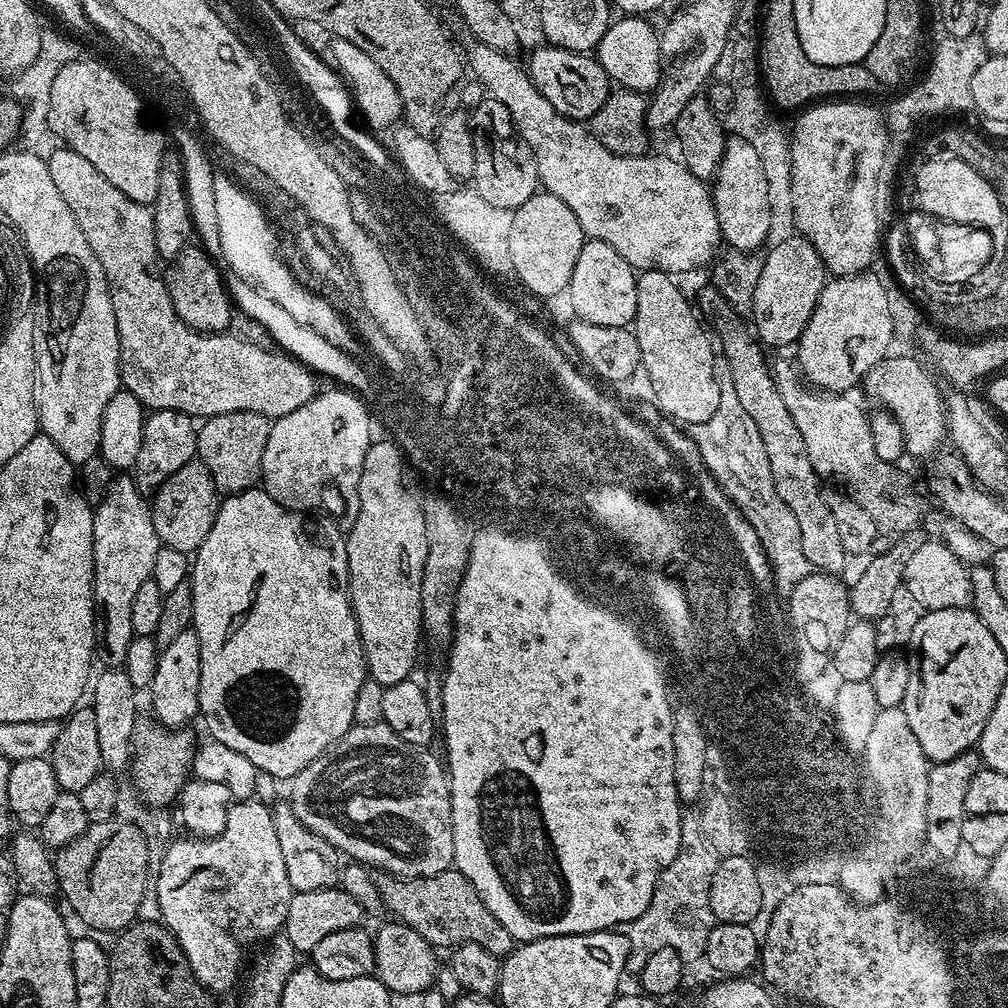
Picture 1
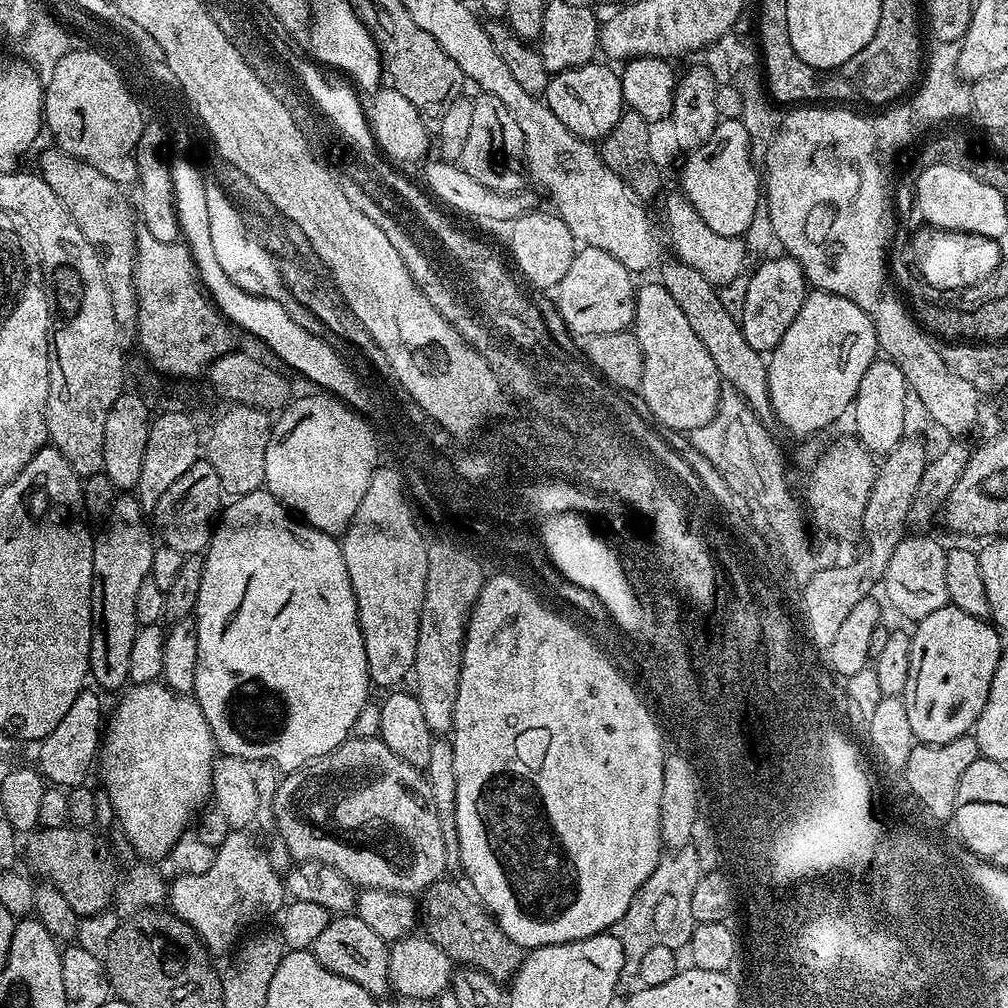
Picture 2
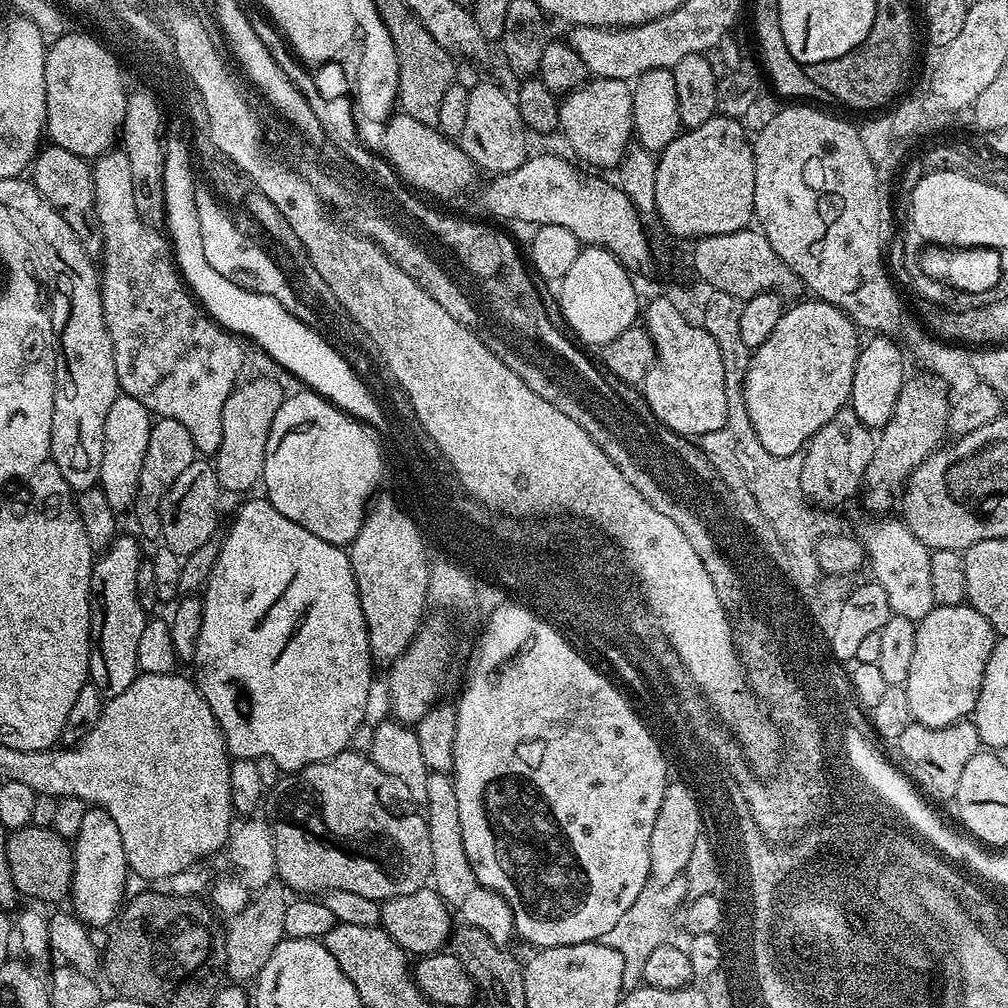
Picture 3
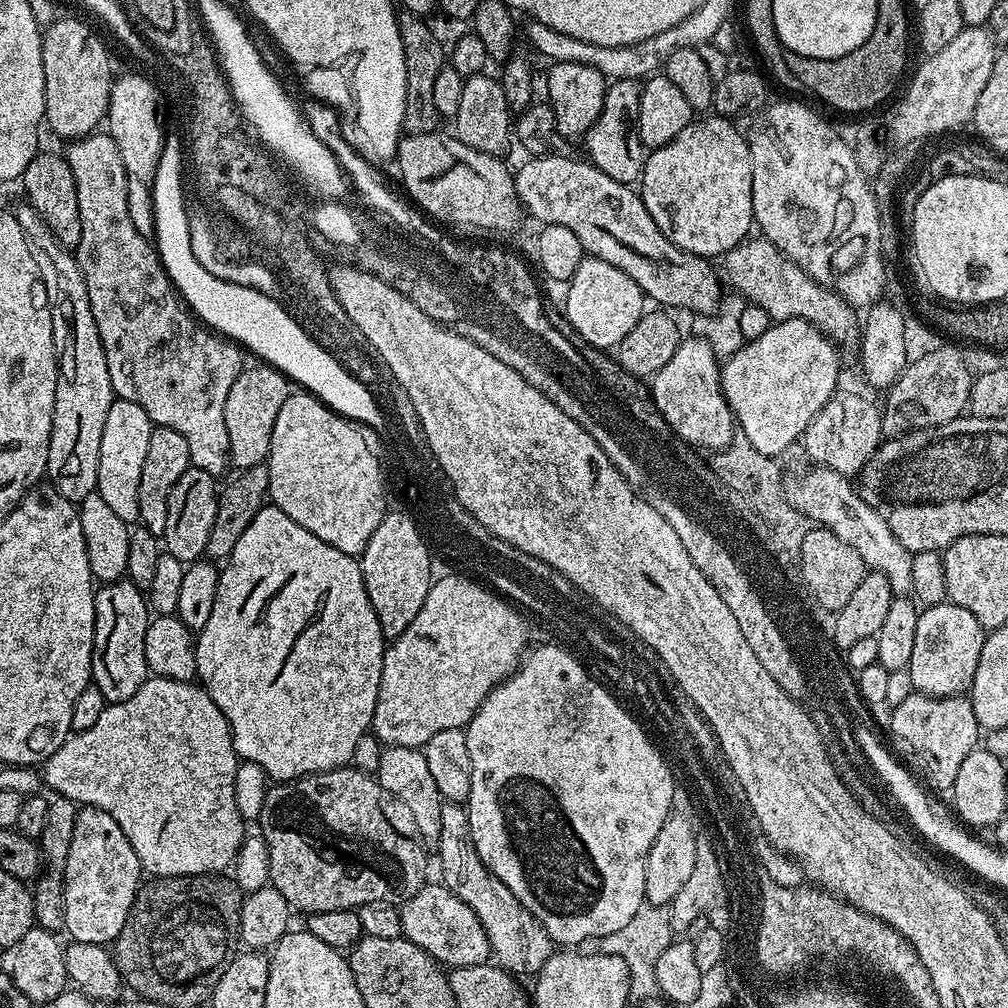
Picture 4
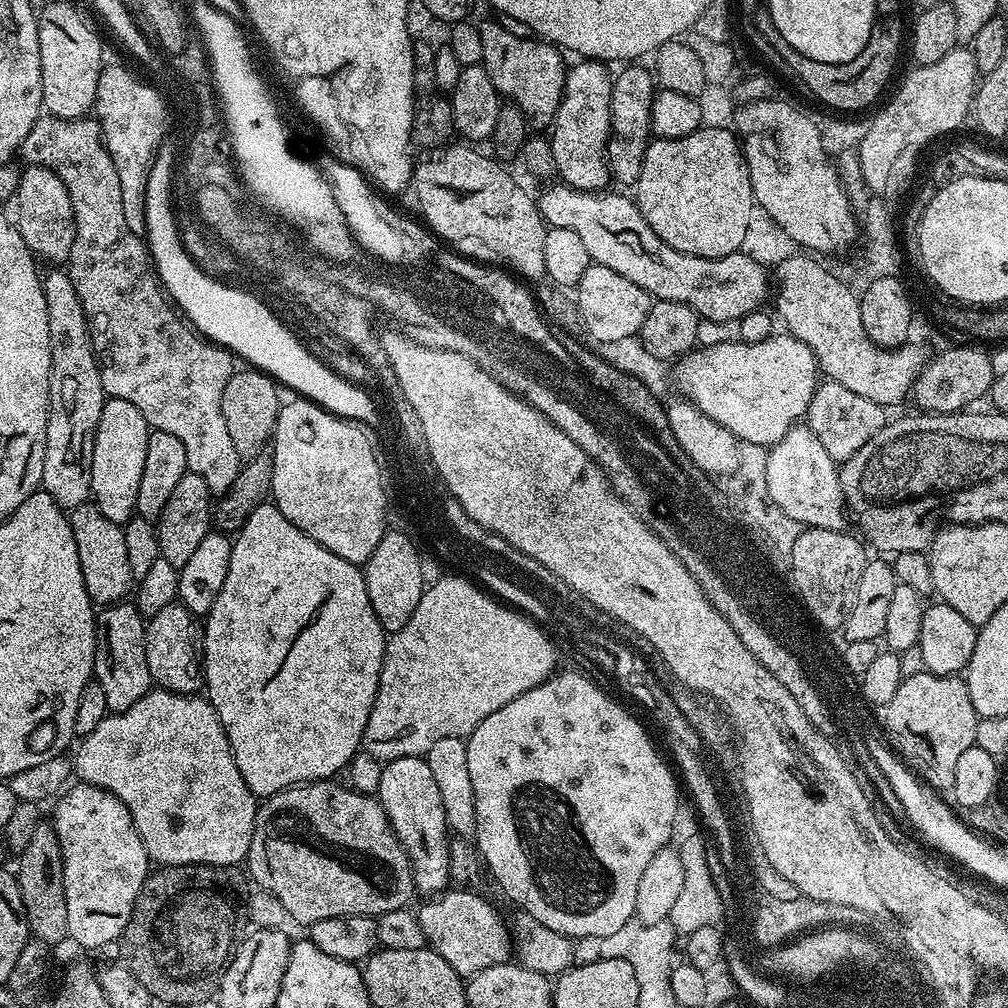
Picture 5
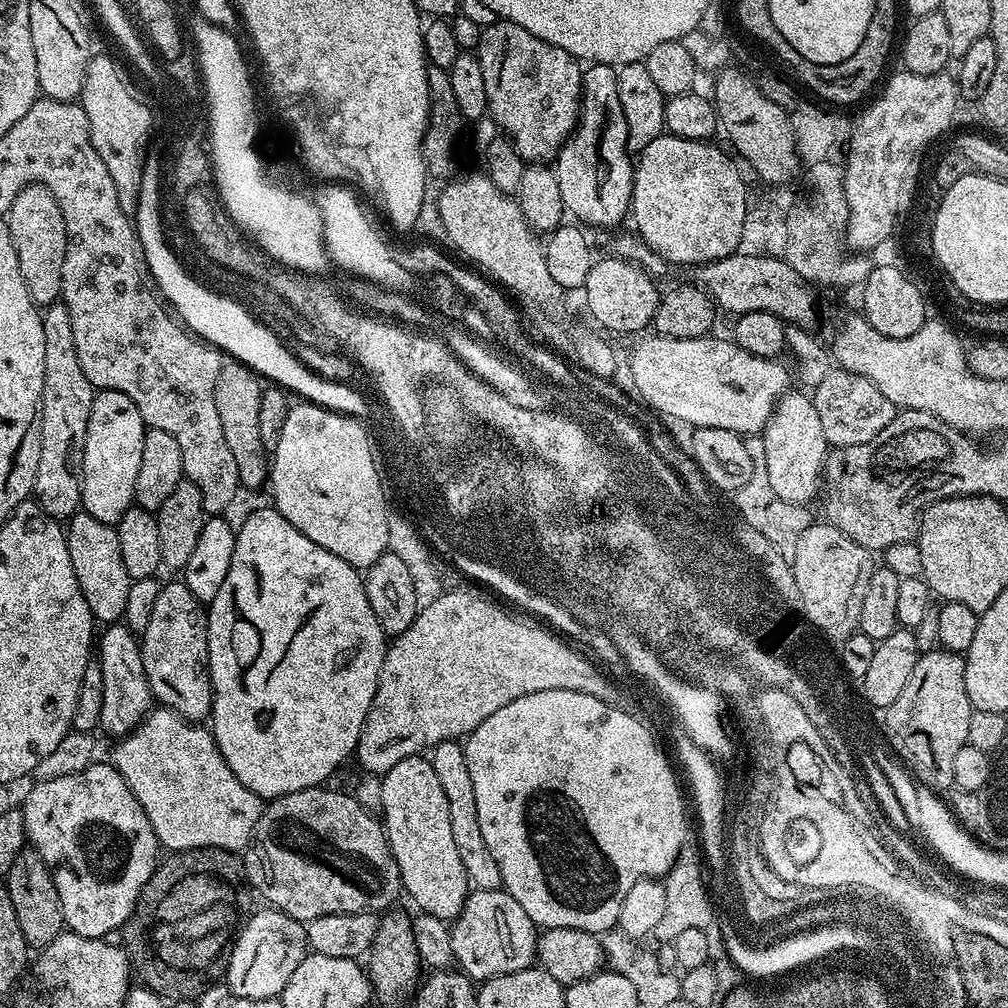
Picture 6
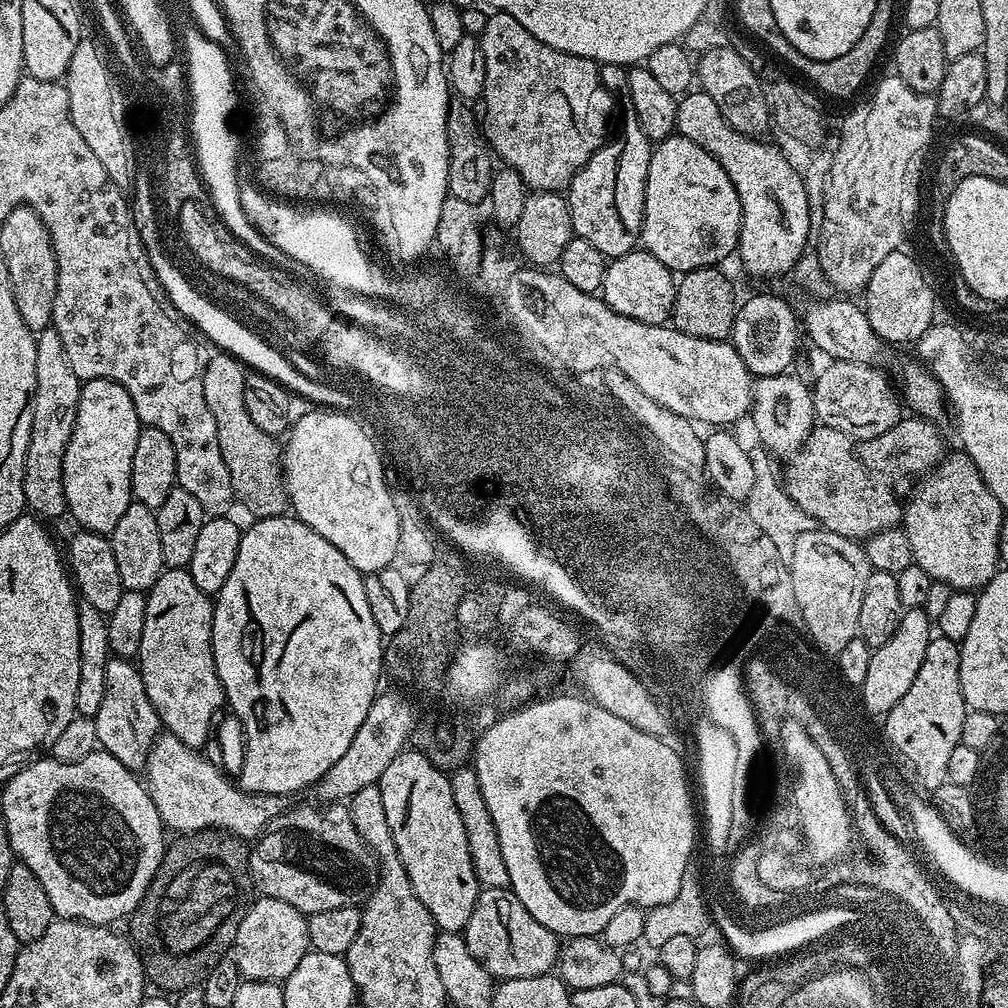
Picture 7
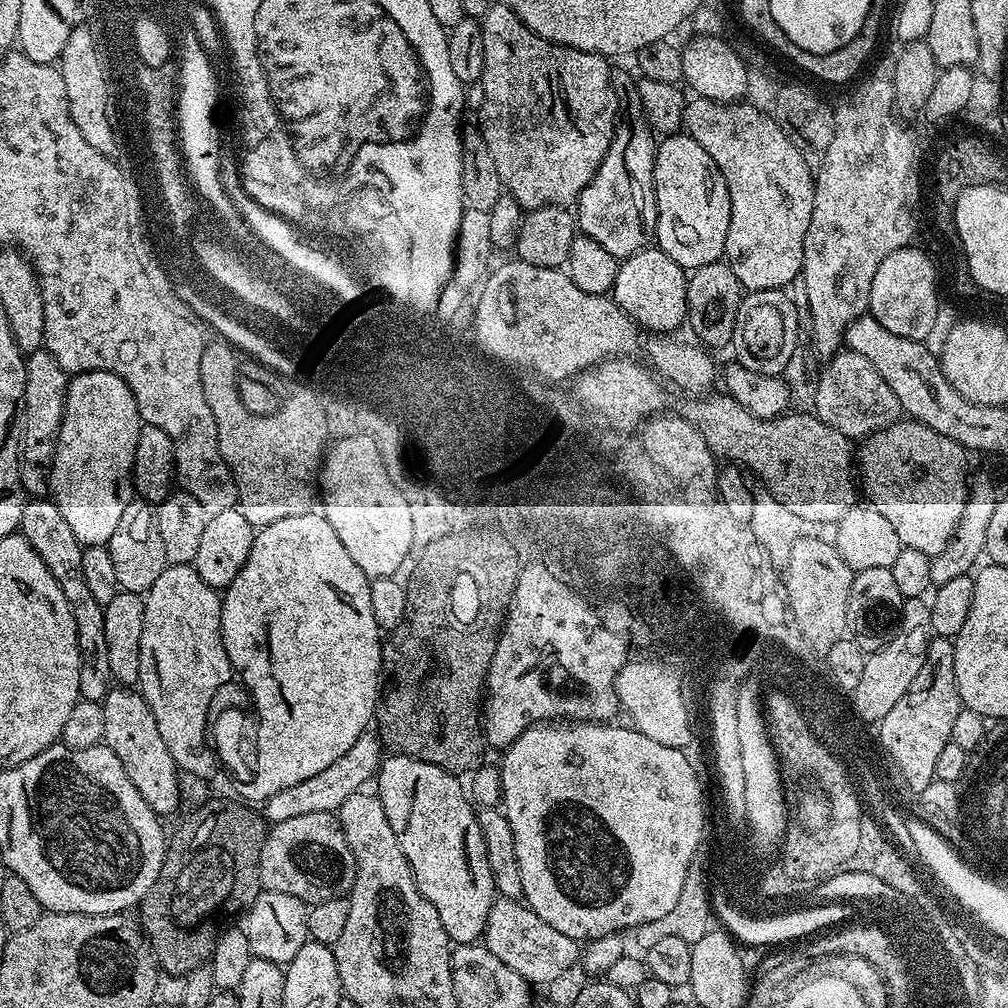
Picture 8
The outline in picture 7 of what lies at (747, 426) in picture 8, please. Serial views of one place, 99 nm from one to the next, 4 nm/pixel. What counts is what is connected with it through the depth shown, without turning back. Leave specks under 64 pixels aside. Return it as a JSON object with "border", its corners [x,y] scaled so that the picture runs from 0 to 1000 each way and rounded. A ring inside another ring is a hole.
{"border":[[[894,415],[887,424],[879,427],[879,431],[871,435],[846,437],[835,431],[835,427],[807,424],[798,441],[785,453],[786,469],[782,472],[780,489],[795,508],[810,516],[818,528],[835,530],[853,538],[875,526],[888,524],[894,519],[897,510],[895,497],[906,487],[911,474],[924,468],[938,451],[937,437],[929,425],[932,424],[923,417]]]}

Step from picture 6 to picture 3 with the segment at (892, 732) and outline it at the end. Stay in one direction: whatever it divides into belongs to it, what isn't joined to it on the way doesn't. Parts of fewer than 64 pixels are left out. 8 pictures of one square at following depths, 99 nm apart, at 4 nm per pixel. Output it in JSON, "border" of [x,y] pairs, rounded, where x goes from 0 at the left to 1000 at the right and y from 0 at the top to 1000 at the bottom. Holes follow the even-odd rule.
{"border":[[[960,712],[938,722],[924,722],[906,716],[893,730],[891,741],[894,752],[901,757],[900,765],[913,786],[919,788],[920,793],[925,796],[944,796],[948,793],[954,763],[957,762],[958,756],[962,756],[962,752],[966,752],[968,746],[973,745],[974,731],[970,728],[967,717]]]}

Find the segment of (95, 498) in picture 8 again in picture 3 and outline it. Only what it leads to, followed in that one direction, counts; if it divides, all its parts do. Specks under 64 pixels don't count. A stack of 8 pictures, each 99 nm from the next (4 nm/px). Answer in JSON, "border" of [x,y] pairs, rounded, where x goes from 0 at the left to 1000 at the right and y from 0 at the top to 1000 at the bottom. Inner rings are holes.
{"border":[[[122,391],[115,394],[113,403],[109,403],[109,411],[105,411],[103,424],[103,445],[101,446],[101,462],[99,463],[99,483],[105,490],[105,498],[116,510],[130,505],[137,490],[137,473],[141,471],[141,458],[145,454],[145,442],[149,439],[149,427],[153,420],[151,410],[137,399],[137,395],[129,395]]]}

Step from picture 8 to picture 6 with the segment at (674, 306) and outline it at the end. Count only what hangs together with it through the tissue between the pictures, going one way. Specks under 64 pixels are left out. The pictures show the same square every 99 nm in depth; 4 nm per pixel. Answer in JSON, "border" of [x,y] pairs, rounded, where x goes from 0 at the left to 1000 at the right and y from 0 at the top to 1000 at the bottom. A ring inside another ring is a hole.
{"border":[[[606,252],[600,254],[600,258],[592,257],[585,272],[581,272],[577,293],[583,301],[583,310],[600,330],[635,328],[638,330],[640,328],[638,325],[642,326],[646,322],[653,308],[656,287],[651,287],[652,279],[633,263]]]}

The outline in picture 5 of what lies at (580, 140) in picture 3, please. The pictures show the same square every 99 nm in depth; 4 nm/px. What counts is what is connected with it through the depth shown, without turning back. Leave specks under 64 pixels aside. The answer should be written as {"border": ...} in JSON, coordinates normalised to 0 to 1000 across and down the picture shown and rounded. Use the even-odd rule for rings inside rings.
{"border":[[[627,62],[614,72],[610,72],[607,80],[607,96],[605,97],[605,129],[603,130],[603,170],[606,178],[615,183],[630,185],[633,173],[637,173],[637,161],[641,157],[641,149],[647,135],[645,109],[647,98],[653,90],[648,72],[638,67],[638,63]]]}

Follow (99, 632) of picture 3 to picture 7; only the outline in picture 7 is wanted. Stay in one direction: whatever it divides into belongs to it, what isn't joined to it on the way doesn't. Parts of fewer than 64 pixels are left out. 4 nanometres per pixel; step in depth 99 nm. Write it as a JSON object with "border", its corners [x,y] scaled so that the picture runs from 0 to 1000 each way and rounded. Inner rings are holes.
{"border":[[[108,654],[105,661],[105,689],[101,691],[101,700],[93,713],[99,733],[98,741],[117,752],[121,760],[132,764],[142,763],[152,736],[160,729],[161,719],[149,696],[149,688],[145,688],[138,662],[130,654]]]}

